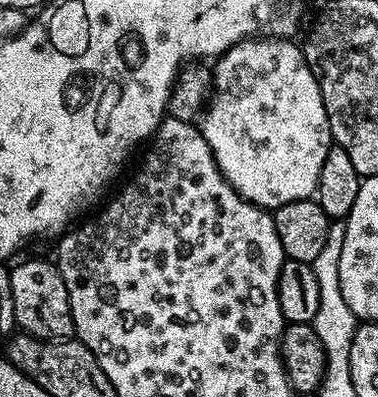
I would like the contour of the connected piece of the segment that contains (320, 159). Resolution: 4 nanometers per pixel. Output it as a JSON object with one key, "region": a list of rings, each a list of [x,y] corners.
{"region":[[[252,37],[244,42],[233,45],[213,63],[213,90],[210,100],[201,116],[201,130],[225,181],[243,199],[249,200],[253,205],[264,209],[274,209],[285,205],[289,201],[301,201],[314,196],[317,181],[321,177],[321,165],[325,165],[325,153],[333,146],[329,121],[325,113],[325,101],[321,97],[321,89],[309,69],[303,56],[302,46],[287,37]]]}

